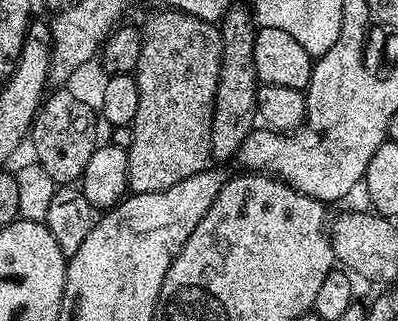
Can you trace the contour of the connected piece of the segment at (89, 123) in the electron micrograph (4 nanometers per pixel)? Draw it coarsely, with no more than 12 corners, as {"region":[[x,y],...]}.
{"region":[[65,88],[29,137],[56,184],[75,184],[98,143],[97,114]]}

